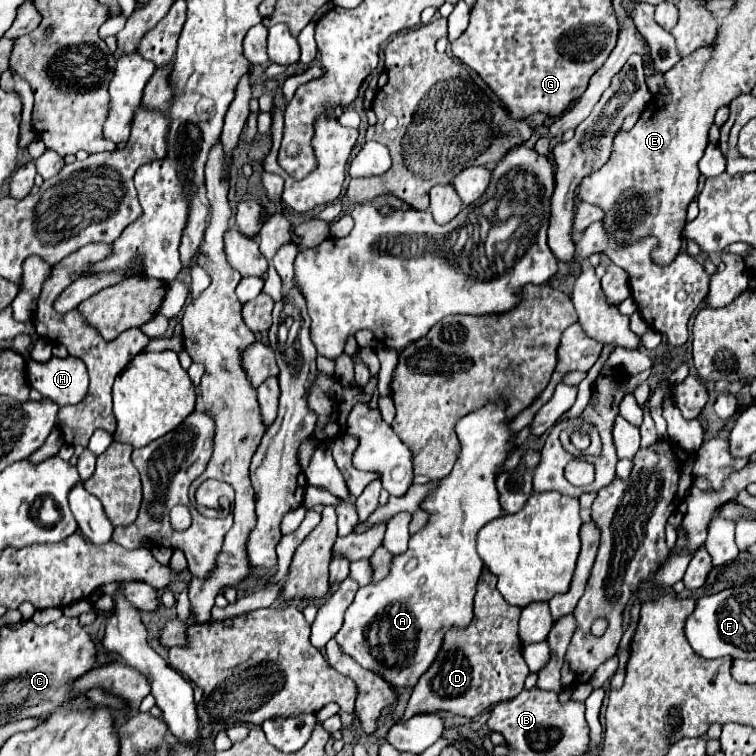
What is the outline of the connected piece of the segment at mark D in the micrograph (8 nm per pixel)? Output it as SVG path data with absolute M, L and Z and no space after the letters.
M484 569L480 575L480 581L478 581L478 591L476 591L476 599L474 599L474 619L472 619L470 627L452 629L446 633L444 645L442 645L438 657L434 659L430 669L422 675L422 679L418 679L418 683L412 691L410 703L397 723L407 721L416 713L432 713L438 709L458 713L458 715L464 715L470 719L470 717L480 715L489 707L494 707L500 701L514 699L524 689L524 679L530 673L530 669L526 669L526 663L522 661L522 641L518 637L518 619L520 619L520 609L504 601L504 597L496 589L496 577L488 569Z

